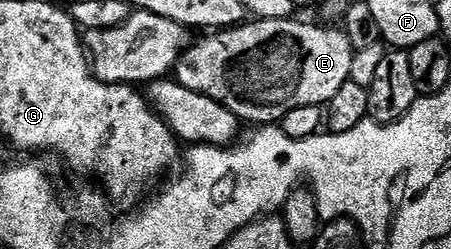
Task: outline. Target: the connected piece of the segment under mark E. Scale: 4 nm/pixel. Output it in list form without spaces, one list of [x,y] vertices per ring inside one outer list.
[[[299,19],[246,21],[240,27],[198,38],[201,40],[198,43],[196,40],[179,57],[175,78],[187,89],[195,89],[195,93],[203,93],[211,97],[211,101],[222,103],[245,125],[277,125],[291,109],[303,109],[303,105],[328,105],[331,97],[349,82],[353,46],[344,30],[333,25],[316,27],[313,23],[300,23]]]

